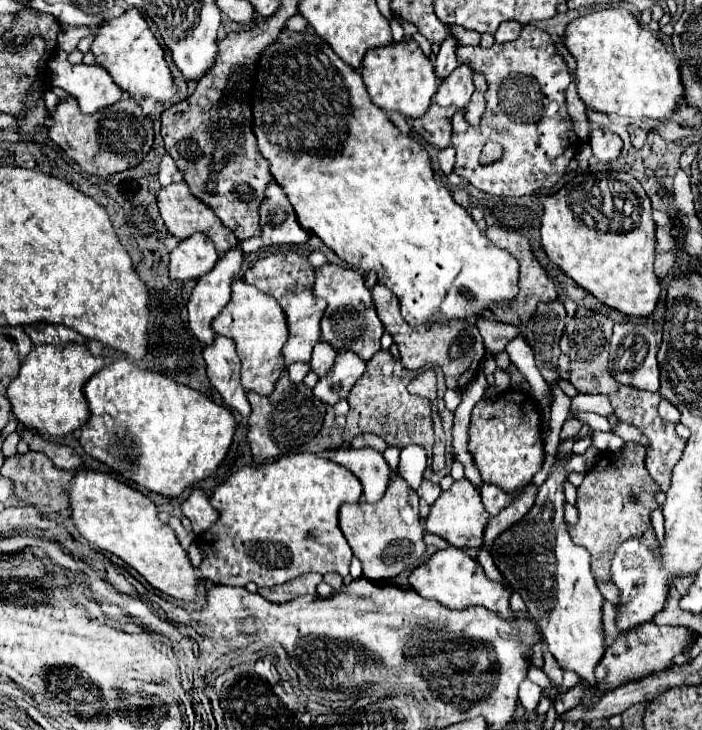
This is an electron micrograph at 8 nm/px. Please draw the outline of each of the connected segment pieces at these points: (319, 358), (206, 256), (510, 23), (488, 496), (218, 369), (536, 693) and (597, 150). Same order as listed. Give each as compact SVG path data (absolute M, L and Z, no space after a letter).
M321 340L321 342L317 342L315 348L313 348L313 356L311 356L311 362L309 362L309 364L311 364L313 372L321 378L321 376L325 376L325 374L329 372L329 368L333 366L335 356L337 356L337 352L333 352L333 348L329 348L329 344L325 344L325 342Z
M193 234L181 240L179 246L171 252L169 276L175 280L197 280L211 272L217 260L219 256L213 242L205 234Z
M507 20L499 26L499 30L495 32L495 42L507 42L507 40L515 40L521 32L521 24L515 20Z
M483 484L483 488L479 490L481 492L481 498L483 498L483 504L485 504L485 510L489 512L489 516L497 516L507 504L511 504L511 500L517 498L517 494L523 494L525 492L525 486L515 490L515 492L501 492L501 488L497 486L489 486L489 484Z
M217 336L215 344L203 350L203 358L207 362L207 378L211 386L221 394L223 402L231 408L241 412L247 420L251 414L251 406L245 396L245 388L241 386L241 364L233 342L225 336Z
M525 680L519 686L519 702L525 710L535 710L539 704L539 696L541 696L541 688L531 680Z
M595 128L589 134L589 146L593 148L593 154L601 162L611 162L611 160L619 158L619 152L623 148L623 142L621 142L621 138L615 132Z

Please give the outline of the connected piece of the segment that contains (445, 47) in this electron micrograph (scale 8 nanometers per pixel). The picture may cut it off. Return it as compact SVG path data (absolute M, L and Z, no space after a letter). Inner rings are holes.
M445 38L445 42L439 46L439 54L435 60L435 72L439 80L445 80L457 68L459 60L455 58L455 48L457 48L457 42L453 38Z

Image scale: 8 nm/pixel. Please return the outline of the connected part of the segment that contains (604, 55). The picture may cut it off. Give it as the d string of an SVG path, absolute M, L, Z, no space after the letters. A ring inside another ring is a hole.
M625 8L593 10L567 24L561 36L575 58L577 94L587 108L629 118L667 118L683 102L679 60L667 52L655 32L645 30Z

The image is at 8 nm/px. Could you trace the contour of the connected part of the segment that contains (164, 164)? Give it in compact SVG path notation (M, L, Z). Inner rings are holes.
M169 154L163 156L163 160L161 160L161 164L159 164L159 174L157 174L157 178L159 178L161 186L169 186L171 182L183 180L181 170L175 166L175 162L173 162L173 158L171 158Z

